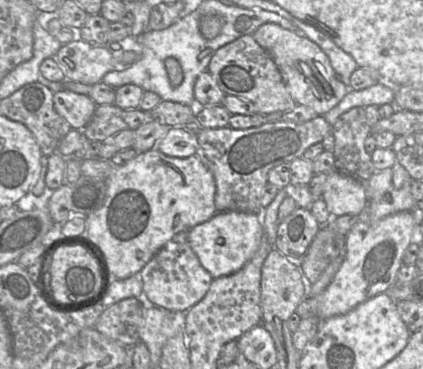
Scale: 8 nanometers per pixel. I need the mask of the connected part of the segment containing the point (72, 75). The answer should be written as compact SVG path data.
M72 40L63 45L54 57L67 80L94 85L114 70L112 51L107 45Z

